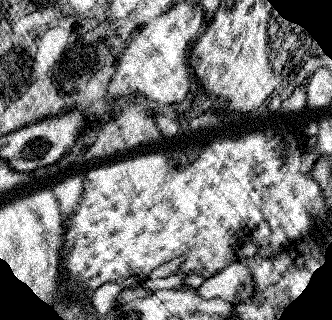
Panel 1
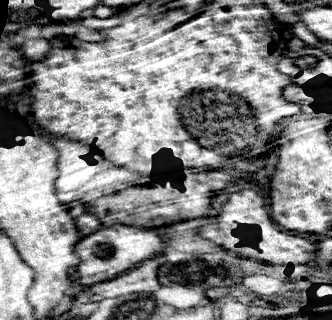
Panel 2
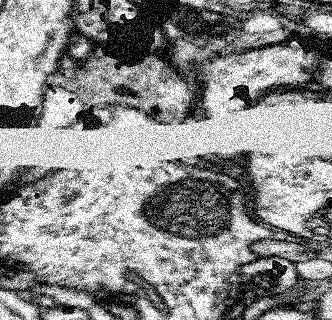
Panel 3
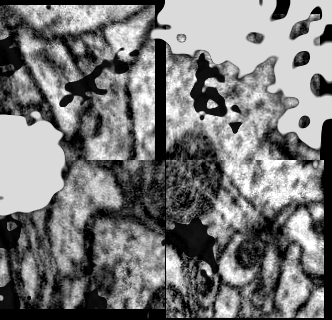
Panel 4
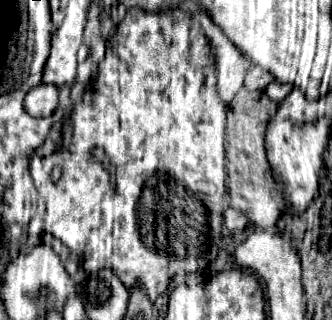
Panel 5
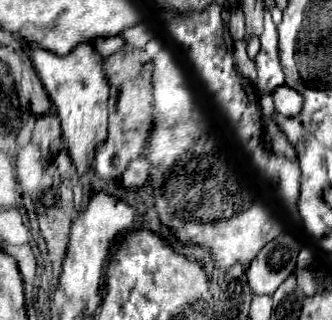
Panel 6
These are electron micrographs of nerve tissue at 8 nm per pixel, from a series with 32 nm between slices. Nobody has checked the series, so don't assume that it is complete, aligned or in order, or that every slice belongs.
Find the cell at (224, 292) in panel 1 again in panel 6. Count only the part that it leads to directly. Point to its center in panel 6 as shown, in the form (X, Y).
(289, 102)

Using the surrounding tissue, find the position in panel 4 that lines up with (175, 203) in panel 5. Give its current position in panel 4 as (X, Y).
(183, 160)

